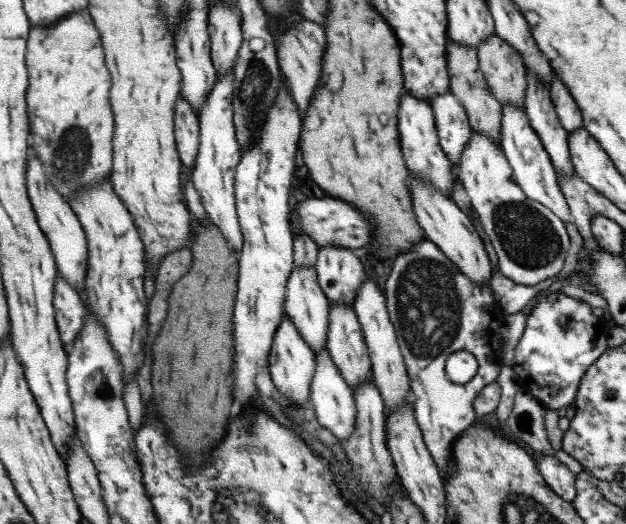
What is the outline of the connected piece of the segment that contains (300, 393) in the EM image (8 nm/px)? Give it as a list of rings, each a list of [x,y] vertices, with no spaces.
[[[288,314],[284,315],[282,325],[278,328],[276,340],[269,355],[269,369],[276,387],[294,406],[308,406],[312,393],[311,383],[317,368],[317,359],[310,344],[305,342],[304,336],[297,330],[296,324]]]

